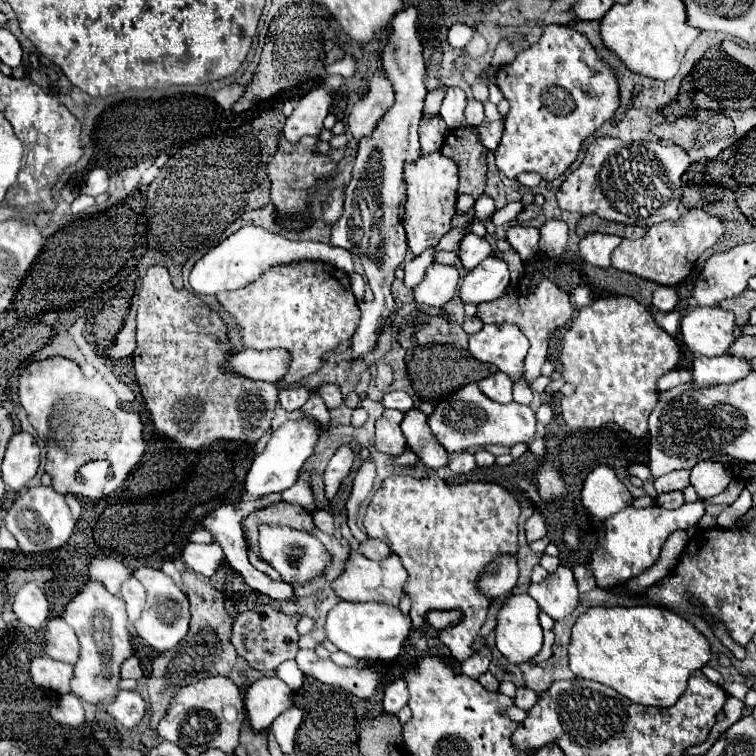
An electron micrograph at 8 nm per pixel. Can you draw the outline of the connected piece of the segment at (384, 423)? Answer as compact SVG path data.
M384 410L382 418L376 422L376 440L374 446L378 452L384 454L392 454L392 452L400 452L400 448L404 448L406 438L400 430L400 422L402 422L404 414L400 410Z

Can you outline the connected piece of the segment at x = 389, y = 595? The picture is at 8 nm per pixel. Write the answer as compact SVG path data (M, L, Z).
M353 536L348 542L351 542L349 561L344 566L344 572L332 582L336 596L342 600L348 600L348 602L380 600L380 602L398 606L400 598L404 596L404 586L408 582L408 572L404 570L400 556L396 552L390 552L390 556L386 556L384 560L370 560L370 558L360 556L359 543Z

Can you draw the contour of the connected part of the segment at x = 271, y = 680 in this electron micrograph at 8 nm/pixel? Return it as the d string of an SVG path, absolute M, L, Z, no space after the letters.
M274 674L262 676L250 684L244 706L250 714L250 724L256 730L270 728L272 720L294 704L294 692Z

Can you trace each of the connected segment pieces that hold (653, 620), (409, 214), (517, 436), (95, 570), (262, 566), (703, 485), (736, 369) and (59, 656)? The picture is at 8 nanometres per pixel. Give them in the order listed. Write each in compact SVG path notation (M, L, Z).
M590 606L572 626L568 646L576 678L596 680L644 706L672 706L684 694L694 670L710 660L706 638L680 614L660 606Z
M440 152L420 154L414 162L404 164L404 182L408 192L404 204L404 228L408 236L408 248L414 256L418 256L426 248L436 246L452 226L458 198L458 168L454 160L448 160Z
M466 384L448 398L436 402L434 412L428 416L428 426L446 452L462 452L468 448L484 448L488 444L512 446L516 442L532 442L536 432L536 414L530 406L518 402L498 404L484 396L478 384Z
M112 556L93 557L88 568L89 577L104 582L112 594L118 594L122 582L132 576L132 570L128 568L128 564Z
M246 541L246 546L248 549L248 558L250 560L250 563L256 569L267 574L272 580L275 580L275 581L282 580L280 574L276 570L274 570L271 566L269 566L265 562L261 561L258 558L258 555L255 552L253 552L252 550L250 550L249 543L247 541Z
M700 462L692 468L690 484L696 488L700 498L712 498L720 494L730 482L730 474L720 462Z
M728 354L720 358L696 358L692 364L692 382L696 386L716 386L736 382L744 378L750 370L752 370L750 362Z
M52 618L46 626L46 652L50 658L76 664L80 654L80 644L76 634L62 618Z

